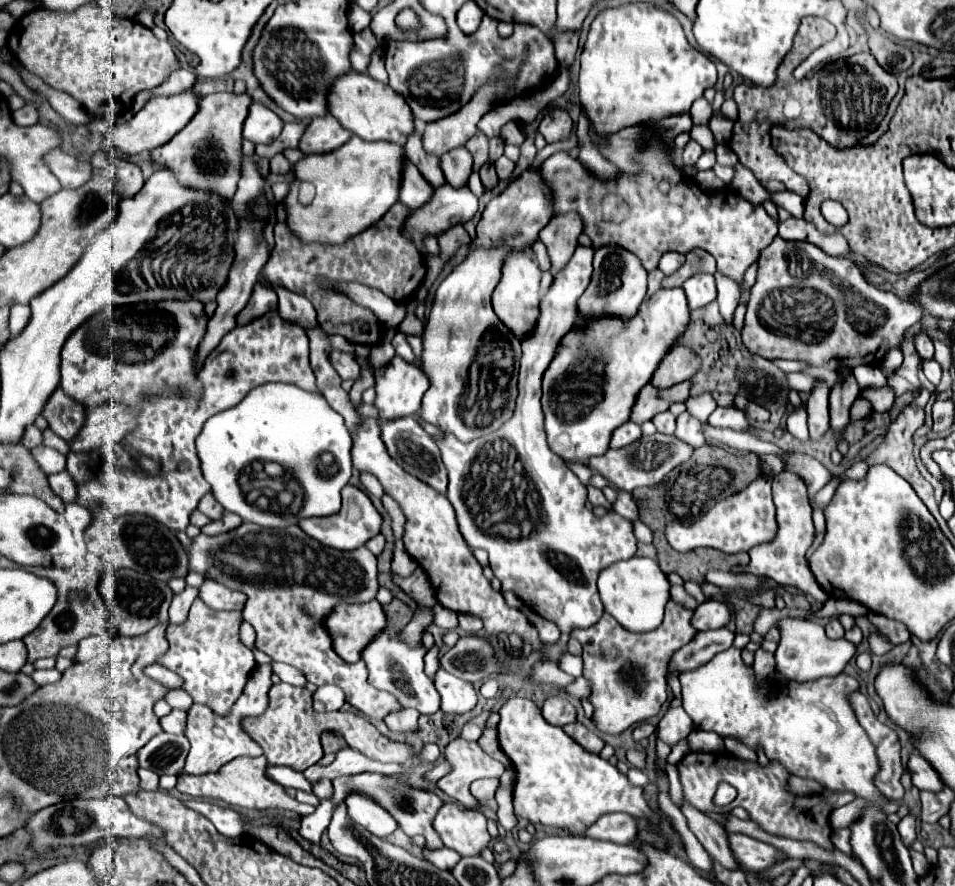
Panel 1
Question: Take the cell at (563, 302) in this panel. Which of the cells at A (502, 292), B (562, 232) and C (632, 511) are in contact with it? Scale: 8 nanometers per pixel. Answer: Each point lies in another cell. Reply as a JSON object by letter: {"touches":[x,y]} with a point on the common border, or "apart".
{"A":{"touches":[537,317]},"B":{"touches":[568,260]},"C":{"touches":[621,515]}}

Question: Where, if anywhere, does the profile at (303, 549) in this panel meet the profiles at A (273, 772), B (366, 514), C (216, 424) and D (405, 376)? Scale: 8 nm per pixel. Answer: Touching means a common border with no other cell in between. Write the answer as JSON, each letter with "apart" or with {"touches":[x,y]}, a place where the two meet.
{"A":"apart","B":{"touches":[310,536]},"C":{"touches":[268,526]},"D":"apart"}

